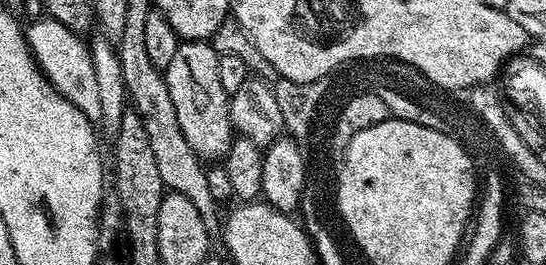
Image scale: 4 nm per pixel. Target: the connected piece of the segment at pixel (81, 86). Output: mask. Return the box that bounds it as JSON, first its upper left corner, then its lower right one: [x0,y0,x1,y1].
[26,17,100,121]

